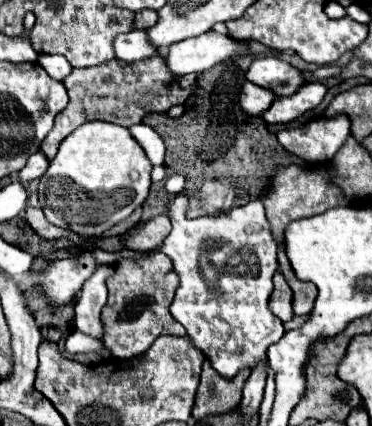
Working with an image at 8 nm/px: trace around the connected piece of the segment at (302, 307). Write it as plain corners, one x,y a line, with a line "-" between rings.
280,244
278,246
278,264
280,264
280,272
284,274
286,282
290,284
292,292
294,292
294,314
296,316
306,316
312,312
316,296
318,296
318,288
312,282
302,282
296,278
290,260
286,256
286,248

